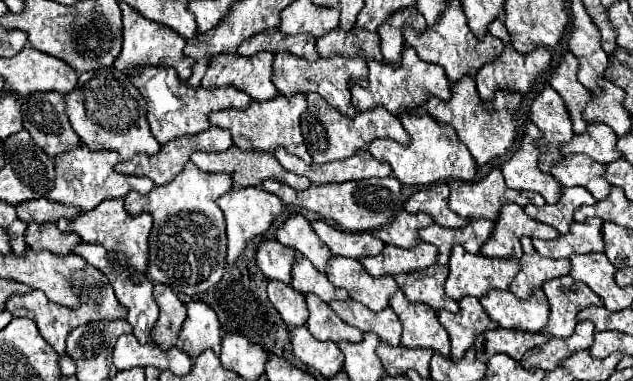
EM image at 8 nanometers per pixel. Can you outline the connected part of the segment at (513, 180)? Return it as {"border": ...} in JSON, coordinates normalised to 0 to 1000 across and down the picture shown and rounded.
{"border":[[[833,320],[823,383],[807,409],[807,420],[795,430],[791,451],[804,493],[852,504],[864,535],[880,535],[886,520],[883,478],[870,457],[861,457],[848,441],[855,404],[852,367],[855,367],[855,341],[848,341],[842,320]]]}

